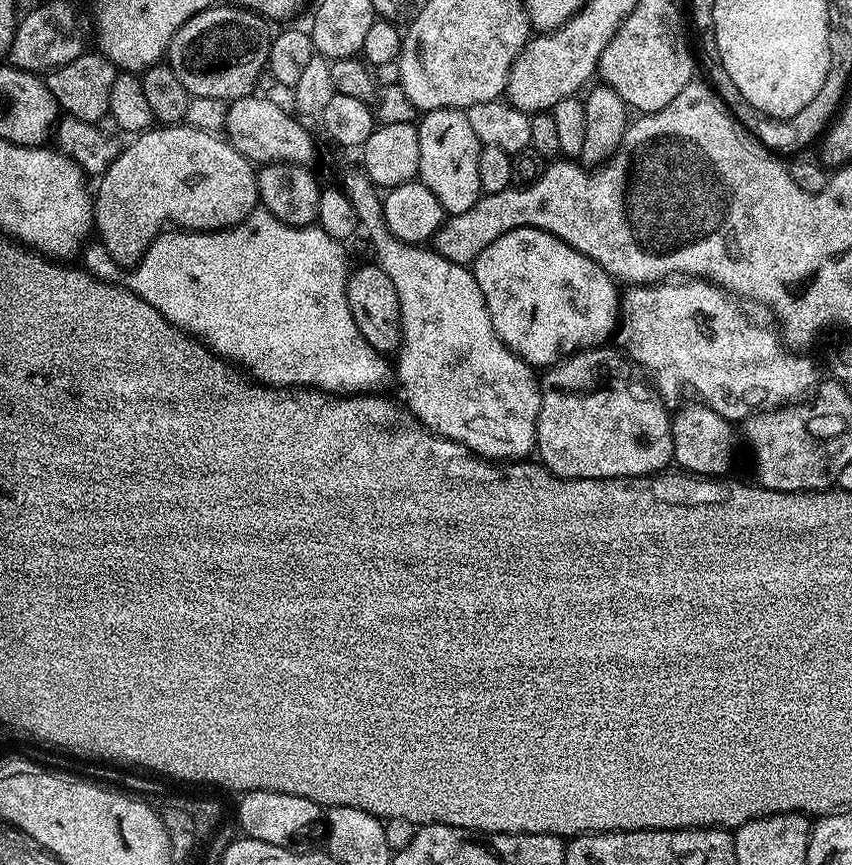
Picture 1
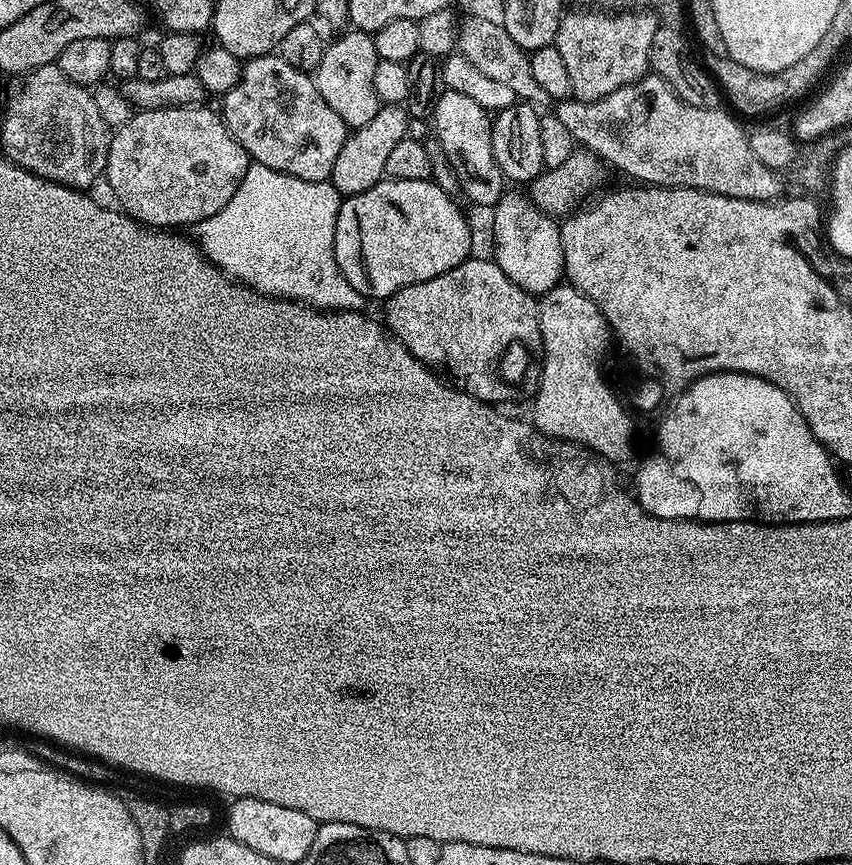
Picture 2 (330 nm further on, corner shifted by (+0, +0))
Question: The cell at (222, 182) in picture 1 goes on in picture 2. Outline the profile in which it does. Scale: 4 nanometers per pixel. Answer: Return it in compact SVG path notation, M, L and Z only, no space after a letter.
M197 106L195 108L167 108L166 110L146 110L145 112L137 111L128 121L115 129L111 133L108 142L108 167L106 169L106 181L112 187L112 192L116 195L115 203L132 219L139 224L147 224L149 228L158 228L161 230L180 230L183 224L194 226L222 210L226 202L234 195L234 190L238 190L238 182L242 182L242 177L246 174L250 163L248 151L244 149L238 141L230 134L230 130L224 124L223 115L219 111L211 112L208 106Z

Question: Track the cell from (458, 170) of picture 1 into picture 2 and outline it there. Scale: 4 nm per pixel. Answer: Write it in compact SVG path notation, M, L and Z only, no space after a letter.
M447 90L442 98L438 98L438 106L430 117L431 131L456 174L459 191L464 191L474 203L488 209L495 206L506 191L506 181L494 162L492 121L493 117L485 108L478 106L478 102Z

